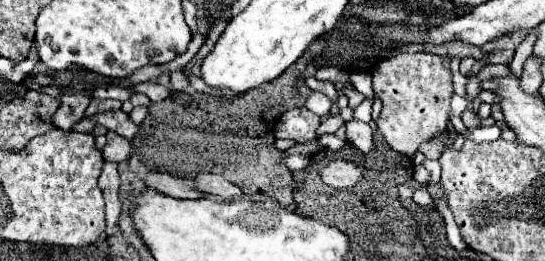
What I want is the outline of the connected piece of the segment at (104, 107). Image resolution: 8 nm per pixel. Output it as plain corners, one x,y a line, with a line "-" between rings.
94,99
94,101
90,101
86,115
98,113
98,111
108,111
108,109
120,109
120,107
122,107
122,101
112,101
112,99

